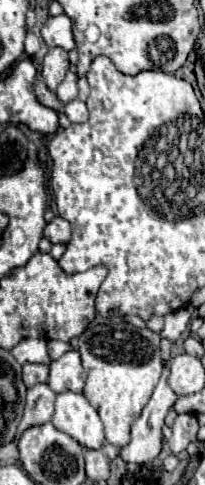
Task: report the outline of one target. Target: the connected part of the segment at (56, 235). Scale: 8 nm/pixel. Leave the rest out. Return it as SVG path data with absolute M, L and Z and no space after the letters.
M55 216L55 218L47 224L47 228L45 228L45 236L47 236L53 244L57 244L57 242L69 242L71 224L69 224L65 218Z

